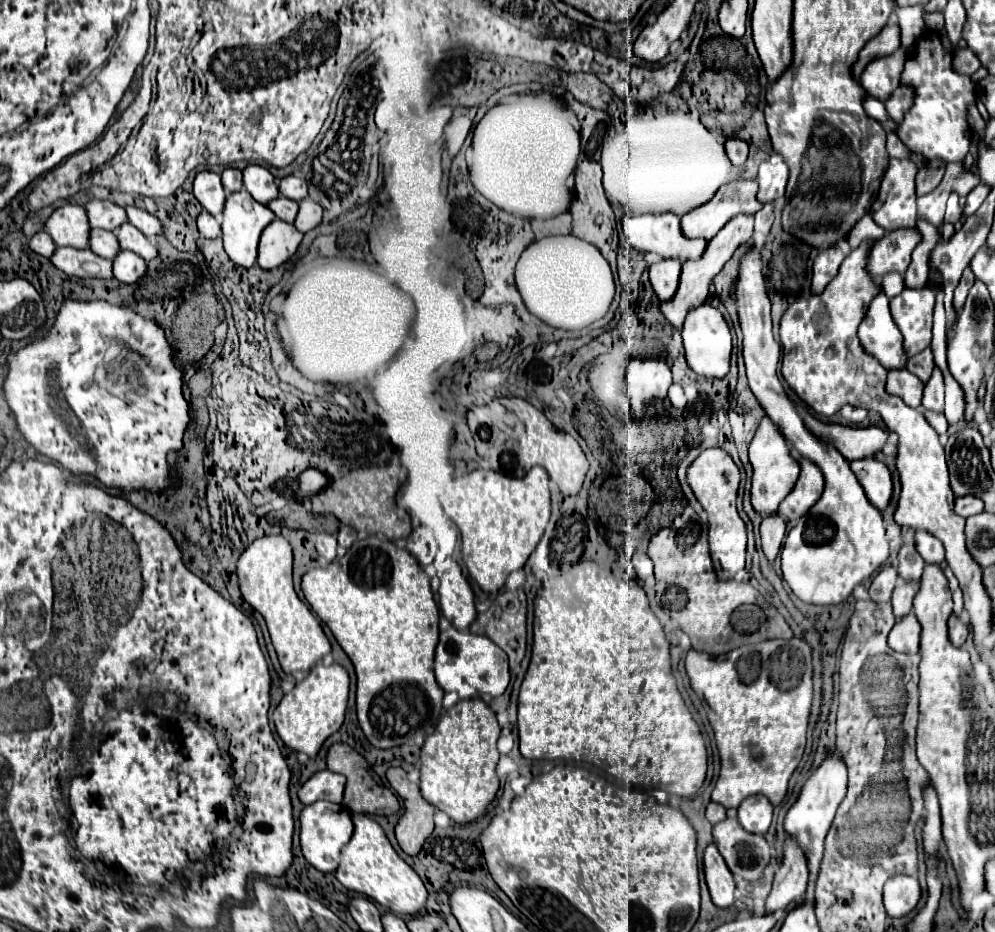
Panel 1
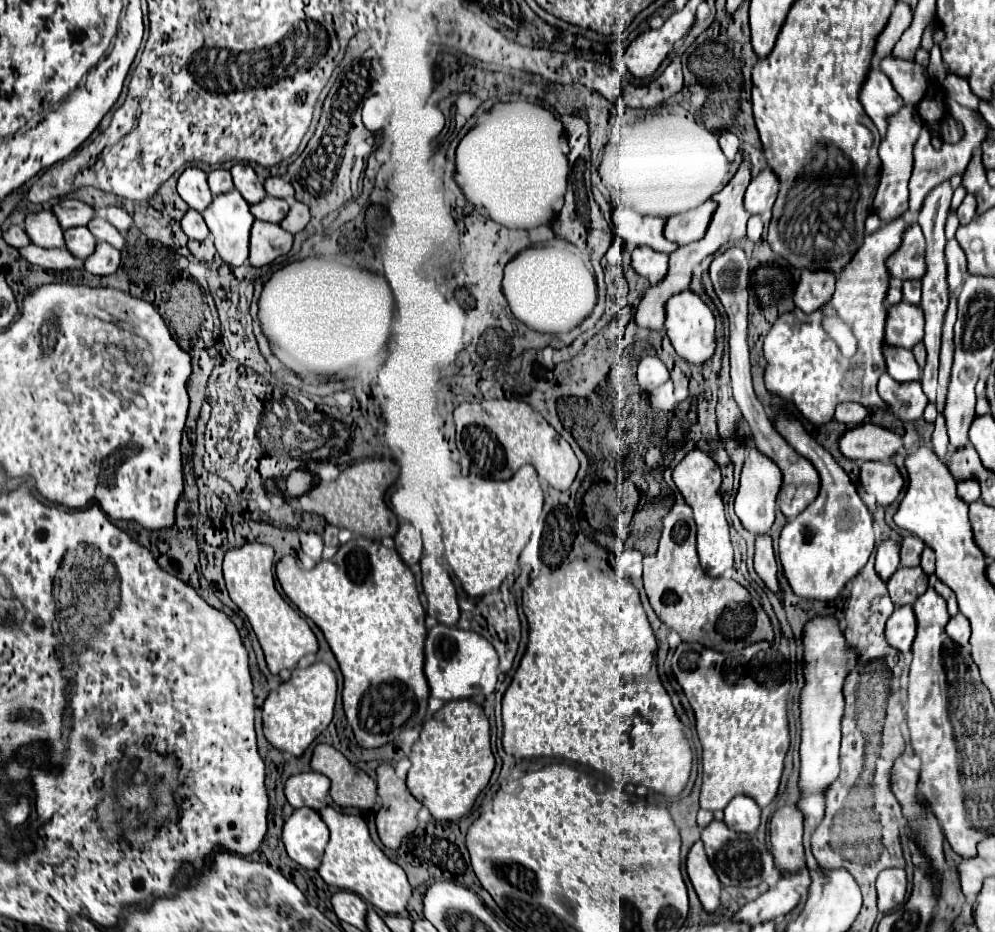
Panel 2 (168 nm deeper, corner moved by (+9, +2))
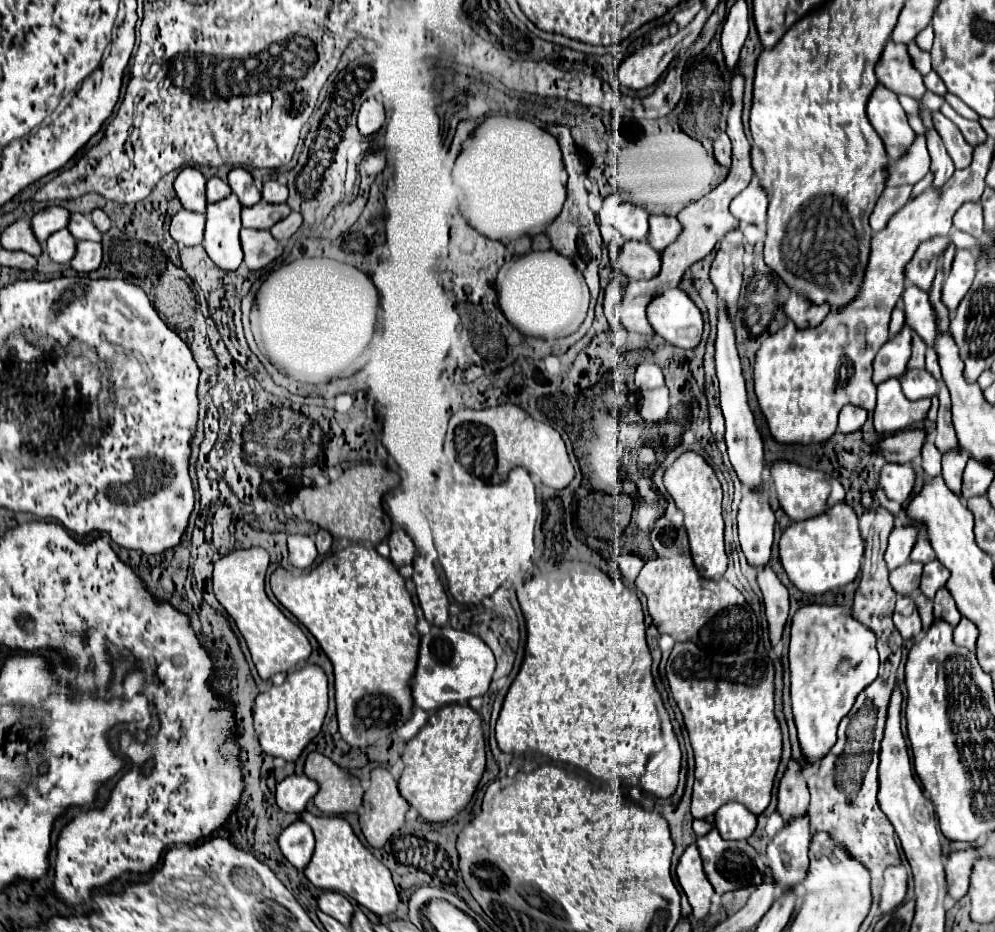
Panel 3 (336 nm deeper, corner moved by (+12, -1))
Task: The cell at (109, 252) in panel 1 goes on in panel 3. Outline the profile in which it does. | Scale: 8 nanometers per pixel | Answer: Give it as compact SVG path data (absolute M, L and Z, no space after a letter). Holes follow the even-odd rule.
M58 230L46 240L46 252L54 262L70 262L74 256L74 242L68 230Z

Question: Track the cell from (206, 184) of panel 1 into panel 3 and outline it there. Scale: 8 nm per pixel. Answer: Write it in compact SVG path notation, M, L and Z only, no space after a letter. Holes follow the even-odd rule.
M186 166L174 180L174 190L186 210L204 212L206 210L206 178L200 170Z

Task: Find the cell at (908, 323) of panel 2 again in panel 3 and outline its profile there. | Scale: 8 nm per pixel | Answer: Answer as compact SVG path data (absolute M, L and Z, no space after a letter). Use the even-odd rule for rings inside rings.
M908 326L894 338L890 338L874 358L874 374L872 382L878 386L890 378L900 378L906 372L906 364L910 360L910 340L912 330Z

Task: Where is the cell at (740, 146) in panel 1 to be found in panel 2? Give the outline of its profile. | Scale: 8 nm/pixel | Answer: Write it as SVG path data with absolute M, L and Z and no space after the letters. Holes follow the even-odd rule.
M723 133L723 135L719 137L719 145L721 145L721 151L725 153L725 157L727 157L729 161L733 161L735 155L737 155L737 151L739 151L741 141L739 141L737 135L733 135L733 133Z

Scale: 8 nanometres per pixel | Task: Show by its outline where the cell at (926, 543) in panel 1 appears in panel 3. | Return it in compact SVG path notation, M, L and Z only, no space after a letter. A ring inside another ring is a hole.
M932 560L930 564L924 566L924 574L922 574L922 584L920 584L920 592L926 596L926 598L934 598L934 594L946 586L950 578L950 572L938 562L938 560Z

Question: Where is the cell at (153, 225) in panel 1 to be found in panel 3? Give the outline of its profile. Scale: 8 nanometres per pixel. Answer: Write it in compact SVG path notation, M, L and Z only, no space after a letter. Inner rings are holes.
M96 208L96 210L92 210L92 214L90 214L90 220L94 222L94 226L100 230L100 232L106 232L110 226L112 226L112 222L110 222L110 218L100 210L100 208Z

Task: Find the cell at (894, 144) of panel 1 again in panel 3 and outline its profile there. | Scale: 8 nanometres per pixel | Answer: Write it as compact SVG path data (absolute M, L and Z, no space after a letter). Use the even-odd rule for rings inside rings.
M882 84L876 86L868 100L868 120L882 138L888 158L894 164L914 140L914 130L908 126L906 114L894 92L888 92Z

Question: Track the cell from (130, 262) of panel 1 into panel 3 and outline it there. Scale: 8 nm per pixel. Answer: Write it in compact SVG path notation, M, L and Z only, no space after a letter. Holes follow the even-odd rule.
M76 242L76 254L72 258L72 268L76 272L94 272L102 262L100 242Z

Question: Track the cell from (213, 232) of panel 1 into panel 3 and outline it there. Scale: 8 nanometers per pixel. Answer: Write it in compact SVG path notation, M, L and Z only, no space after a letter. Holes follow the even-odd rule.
M180 210L170 224L170 236L182 246L198 246L204 234L204 214Z

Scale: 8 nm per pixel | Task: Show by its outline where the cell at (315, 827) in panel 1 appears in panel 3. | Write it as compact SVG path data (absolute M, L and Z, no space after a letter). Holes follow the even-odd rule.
M296 820L282 830L282 834L278 836L278 844L284 858L298 870L302 870L304 864L308 864L308 860L312 858L314 836L312 830L302 820Z

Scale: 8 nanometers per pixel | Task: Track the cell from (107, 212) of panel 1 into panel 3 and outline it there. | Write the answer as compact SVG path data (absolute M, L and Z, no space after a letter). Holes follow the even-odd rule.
M48 206L40 212L36 212L30 220L30 228L32 228L36 240L40 244L44 244L52 232L56 232L56 230L64 228L64 224L68 224L68 216L70 216L70 212L60 206Z

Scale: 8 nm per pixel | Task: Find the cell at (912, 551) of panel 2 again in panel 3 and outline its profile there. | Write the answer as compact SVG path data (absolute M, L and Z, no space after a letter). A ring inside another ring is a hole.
M920 536L918 542L916 542L916 546L914 546L914 550L912 550L910 560L912 560L912 562L922 562L922 564L926 564L926 562L932 562L934 558L936 558L936 552L932 550L930 542L928 542L924 536Z

